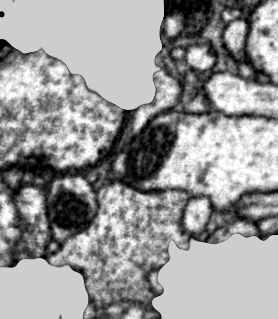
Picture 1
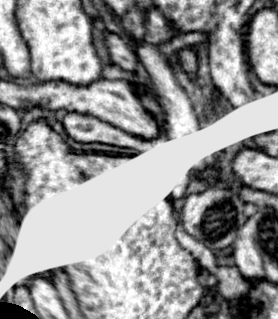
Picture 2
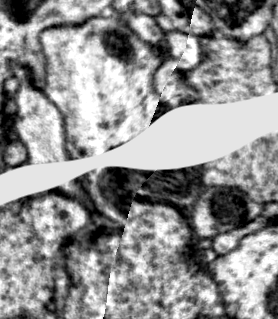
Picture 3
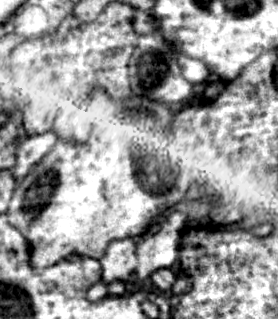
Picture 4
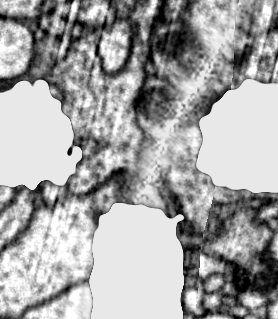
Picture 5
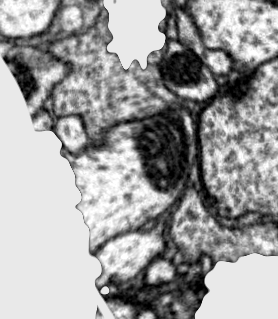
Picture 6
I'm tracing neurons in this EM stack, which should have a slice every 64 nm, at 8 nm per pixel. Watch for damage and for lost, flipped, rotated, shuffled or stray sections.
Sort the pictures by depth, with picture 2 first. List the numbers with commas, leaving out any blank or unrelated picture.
2, 5, 1, 6, 3, 4

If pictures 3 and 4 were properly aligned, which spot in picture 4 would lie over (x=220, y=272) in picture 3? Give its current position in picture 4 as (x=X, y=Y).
(x=228, y=64)

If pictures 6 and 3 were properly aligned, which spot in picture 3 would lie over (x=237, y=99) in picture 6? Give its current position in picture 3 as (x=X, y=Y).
(x=188, y=255)

